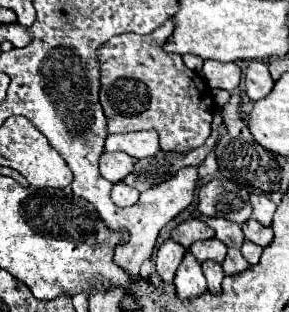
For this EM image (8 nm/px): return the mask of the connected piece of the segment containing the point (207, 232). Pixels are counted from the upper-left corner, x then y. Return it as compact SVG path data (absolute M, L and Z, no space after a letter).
M191 218L191 220L185 220L181 222L173 232L171 232L171 238L175 242L179 242L183 248L189 248L193 242L197 240L207 240L207 238L213 238L213 230L201 222L199 218Z

